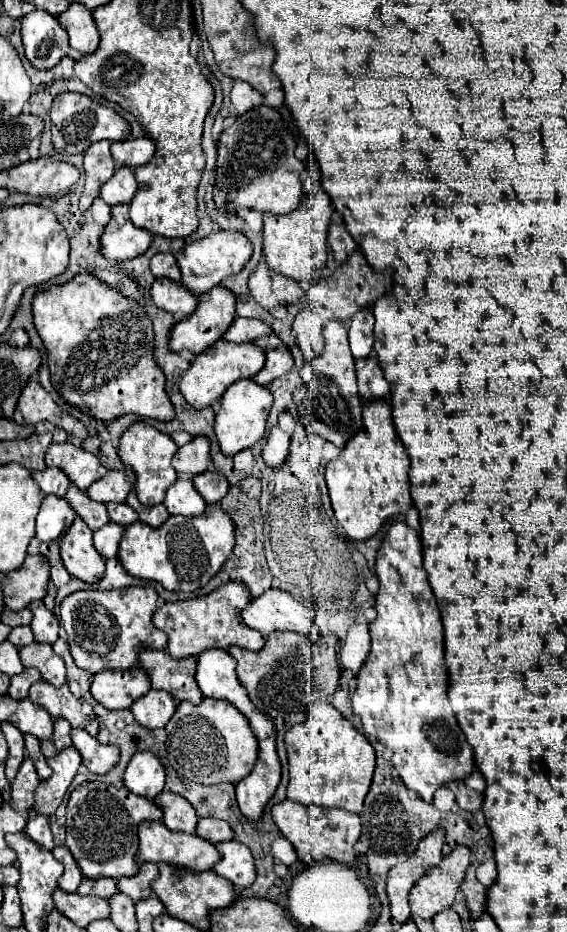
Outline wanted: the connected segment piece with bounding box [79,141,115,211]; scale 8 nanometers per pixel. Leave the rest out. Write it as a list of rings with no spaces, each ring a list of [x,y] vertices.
[[[97,141],[83,153],[85,155],[85,189],[79,199],[81,211],[87,211],[91,207],[93,199],[99,195],[101,185],[113,177],[115,159],[109,153],[109,145],[111,141]]]

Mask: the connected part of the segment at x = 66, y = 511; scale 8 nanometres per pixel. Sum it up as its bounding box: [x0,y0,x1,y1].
[37,495,77,541]

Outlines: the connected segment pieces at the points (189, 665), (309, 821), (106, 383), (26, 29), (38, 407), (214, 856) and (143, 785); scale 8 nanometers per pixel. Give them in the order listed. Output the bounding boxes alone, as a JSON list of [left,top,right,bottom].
[[139,649,203,703],[271,801,361,865],[33,275,175,421],[21,9,69,69],[13,377,87,439],[137,821,219,871],[123,751,165,799]]

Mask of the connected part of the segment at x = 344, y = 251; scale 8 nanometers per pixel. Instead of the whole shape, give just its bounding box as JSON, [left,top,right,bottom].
[329,223,357,263]

